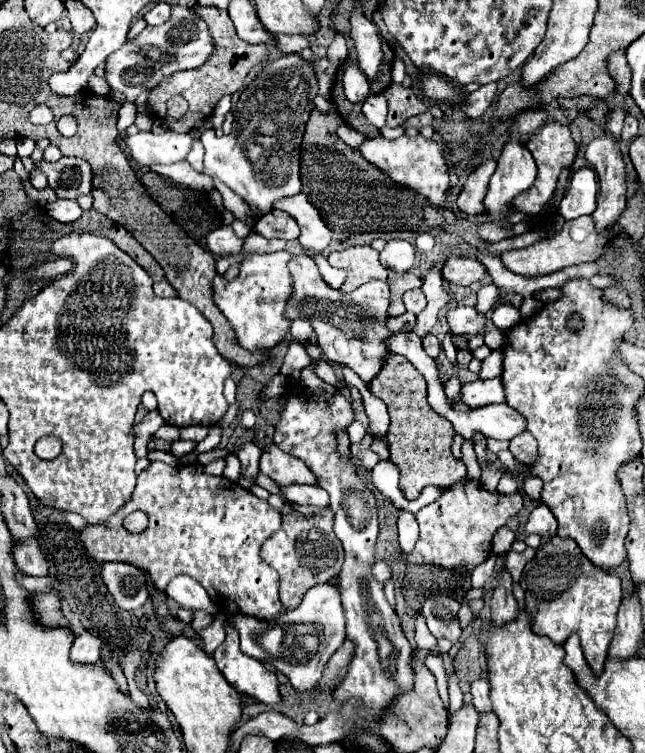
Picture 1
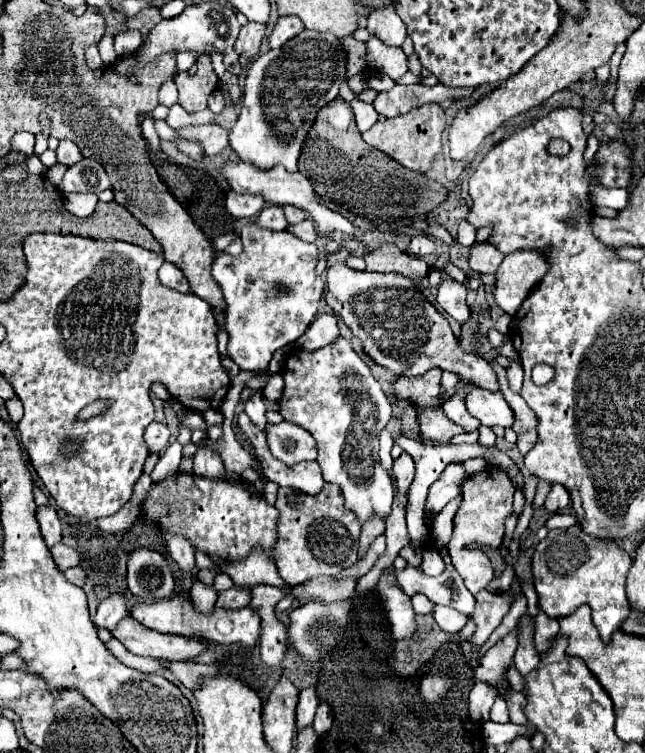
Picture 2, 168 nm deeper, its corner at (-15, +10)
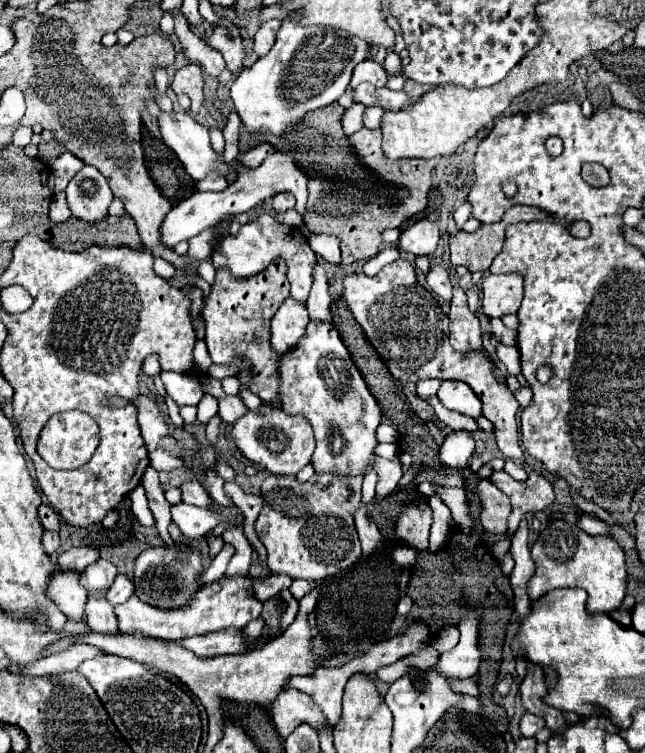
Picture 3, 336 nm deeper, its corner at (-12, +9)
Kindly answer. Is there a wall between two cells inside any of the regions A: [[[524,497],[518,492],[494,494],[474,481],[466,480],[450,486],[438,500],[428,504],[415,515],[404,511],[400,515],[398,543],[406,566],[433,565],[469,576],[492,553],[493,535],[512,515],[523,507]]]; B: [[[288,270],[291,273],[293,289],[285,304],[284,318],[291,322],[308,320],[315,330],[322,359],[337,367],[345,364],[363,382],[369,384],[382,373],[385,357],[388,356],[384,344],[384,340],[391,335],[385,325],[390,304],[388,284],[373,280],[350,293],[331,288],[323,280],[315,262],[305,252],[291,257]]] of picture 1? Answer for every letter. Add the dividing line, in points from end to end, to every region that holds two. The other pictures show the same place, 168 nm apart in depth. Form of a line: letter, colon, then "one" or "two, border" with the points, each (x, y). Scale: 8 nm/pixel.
A: two, border (417, 515), (415, 518), (419, 531), (418, 538), (410, 551), (402, 553)
B: one

